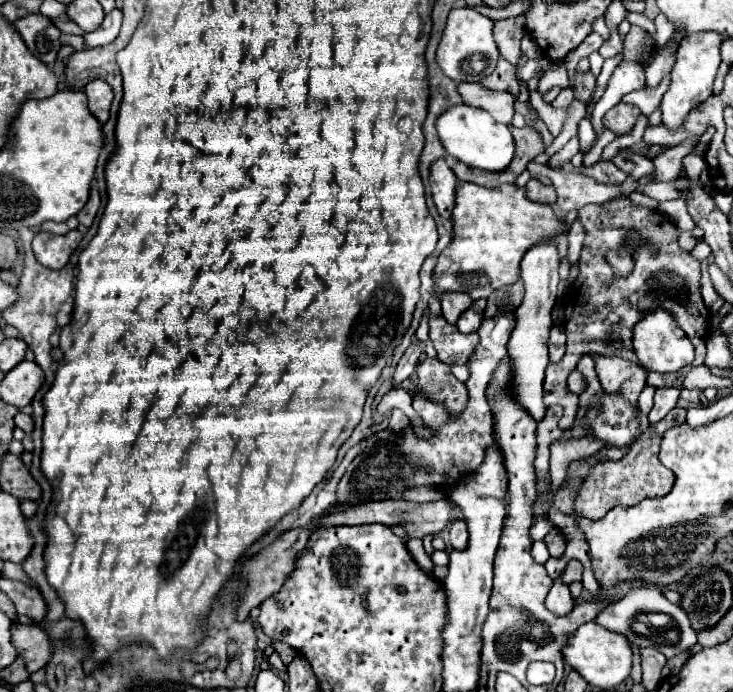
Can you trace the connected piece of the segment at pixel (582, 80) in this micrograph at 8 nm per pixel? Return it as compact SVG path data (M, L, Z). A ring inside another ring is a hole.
M577 72L577 78L575 78L575 96L577 96L577 100L589 104L589 100L593 98L593 92L595 92L593 72Z

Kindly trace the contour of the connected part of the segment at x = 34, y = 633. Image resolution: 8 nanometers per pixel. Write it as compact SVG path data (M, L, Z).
M13 624L13 646L17 646L17 656L25 660L27 672L45 668L53 652L49 636L37 624Z

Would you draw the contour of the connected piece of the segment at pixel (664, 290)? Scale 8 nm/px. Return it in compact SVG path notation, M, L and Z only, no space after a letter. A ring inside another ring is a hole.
M625 196L613 200L607 206L607 210L601 210L597 204L583 206L579 210L579 220L585 226L587 238L581 250L581 272L569 290L569 302L565 306L567 350L561 362L549 362L549 368L545 372L545 406L565 404L565 396L571 394L567 388L567 376L575 370L583 354L621 356L637 362L631 348L633 324L639 322L647 310L653 310L657 306L669 310L675 316L677 324L683 328L683 332L695 346L693 364L681 370L679 374L649 372L647 382L651 386L663 386L663 382L675 386L677 380L681 382L683 372L701 366L705 360L709 310L703 306L703 300L699 296L699 262L693 260L689 252L679 248L677 226L665 214L643 206L633 206ZM629 234L641 234L645 244L637 246L637 250L633 252L633 272L625 278L615 280L615 272L613 268L609 268L609 262L605 260L605 250L619 250L623 238L627 238Z

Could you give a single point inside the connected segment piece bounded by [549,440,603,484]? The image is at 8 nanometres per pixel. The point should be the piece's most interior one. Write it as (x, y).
(563, 452)

